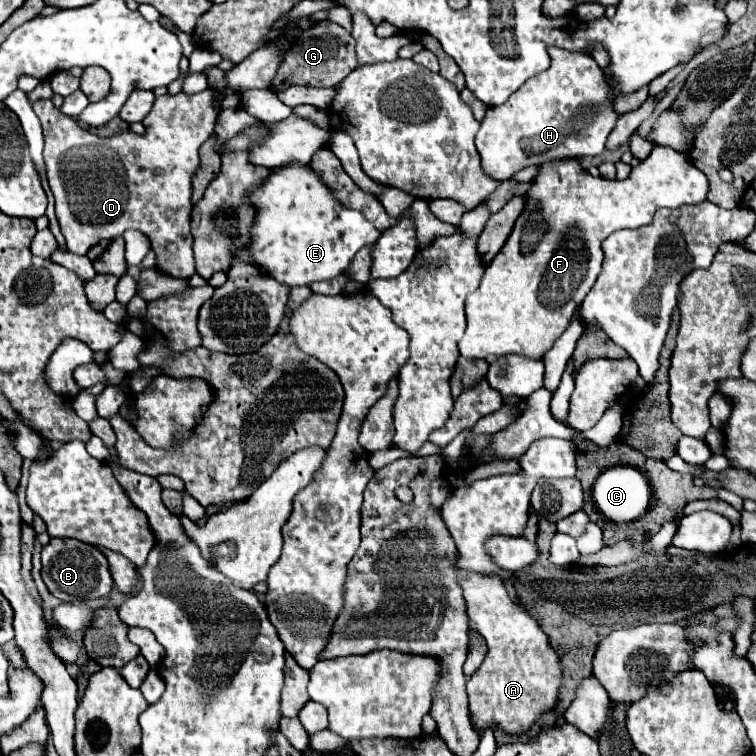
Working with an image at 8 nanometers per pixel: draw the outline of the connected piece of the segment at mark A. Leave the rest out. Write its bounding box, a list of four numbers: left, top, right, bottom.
[453,559,561,733]

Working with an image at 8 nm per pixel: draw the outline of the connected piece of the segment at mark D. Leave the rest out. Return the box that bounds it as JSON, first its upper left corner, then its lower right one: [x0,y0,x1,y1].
[33,89,219,279]

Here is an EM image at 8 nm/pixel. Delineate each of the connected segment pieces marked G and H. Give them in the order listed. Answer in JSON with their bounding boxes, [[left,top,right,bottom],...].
[[271,21,357,93],[475,47,617,181]]

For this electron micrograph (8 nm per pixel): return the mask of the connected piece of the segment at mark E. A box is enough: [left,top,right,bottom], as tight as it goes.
[249,165,381,287]

